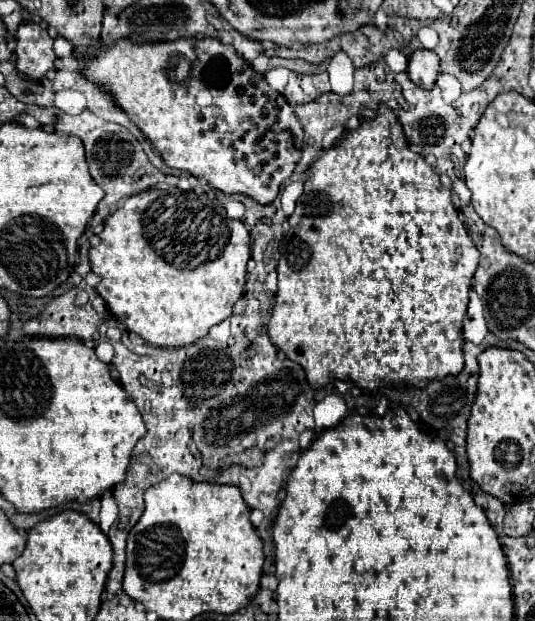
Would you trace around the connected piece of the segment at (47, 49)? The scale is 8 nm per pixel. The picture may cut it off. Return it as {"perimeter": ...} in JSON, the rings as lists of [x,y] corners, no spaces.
{"perimeter":[[[21,23],[17,33],[17,71],[29,75],[31,79],[39,81],[45,77],[49,69],[53,69],[55,53],[53,53],[53,37],[41,23]]]}

